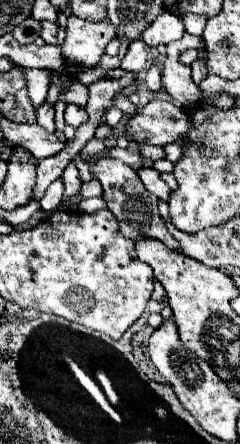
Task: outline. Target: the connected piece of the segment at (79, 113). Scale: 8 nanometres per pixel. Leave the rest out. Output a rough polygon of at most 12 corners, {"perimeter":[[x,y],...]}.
{"perimeter":[[66,107],[66,123],[80,127],[88,119],[84,107]]}

